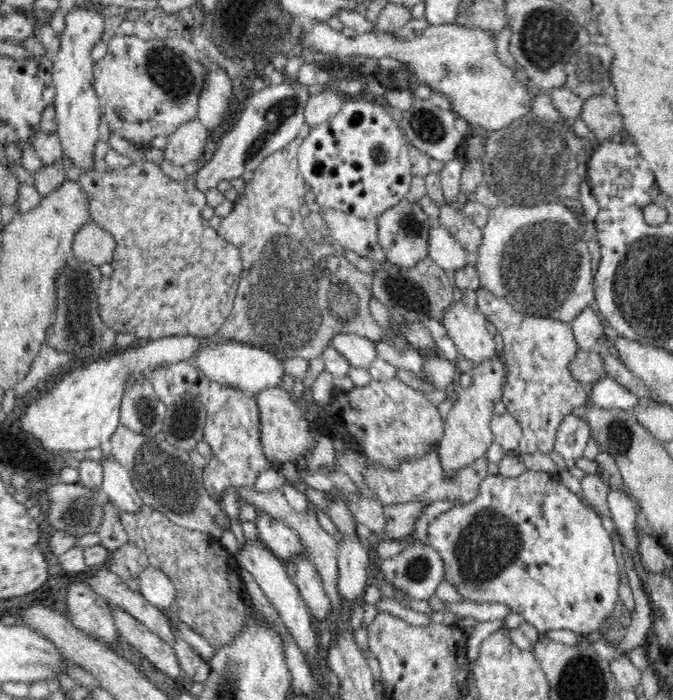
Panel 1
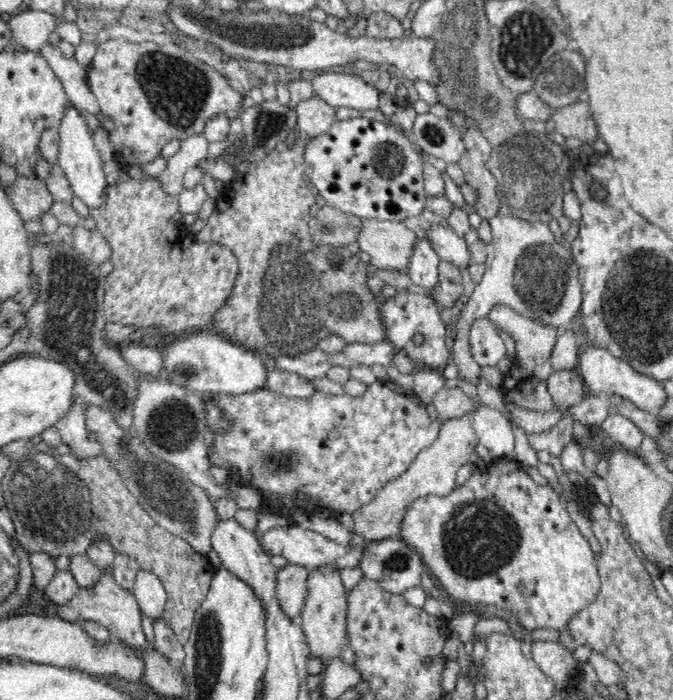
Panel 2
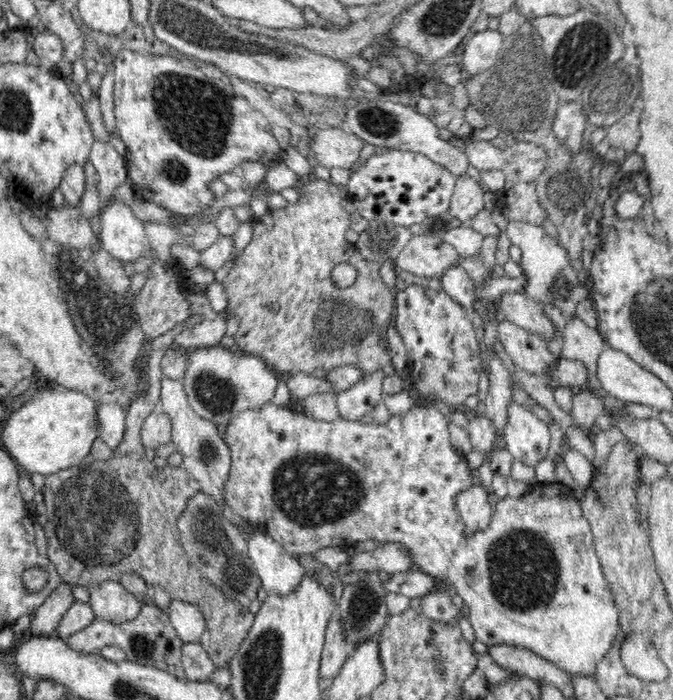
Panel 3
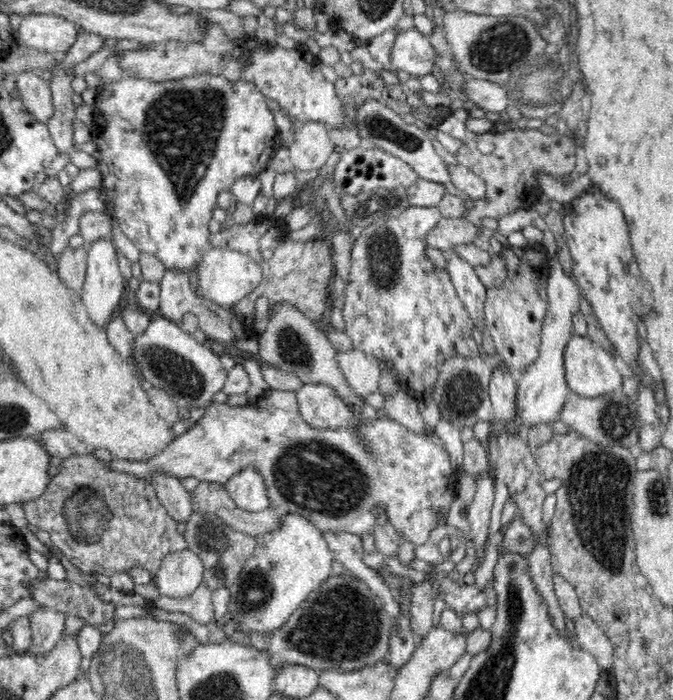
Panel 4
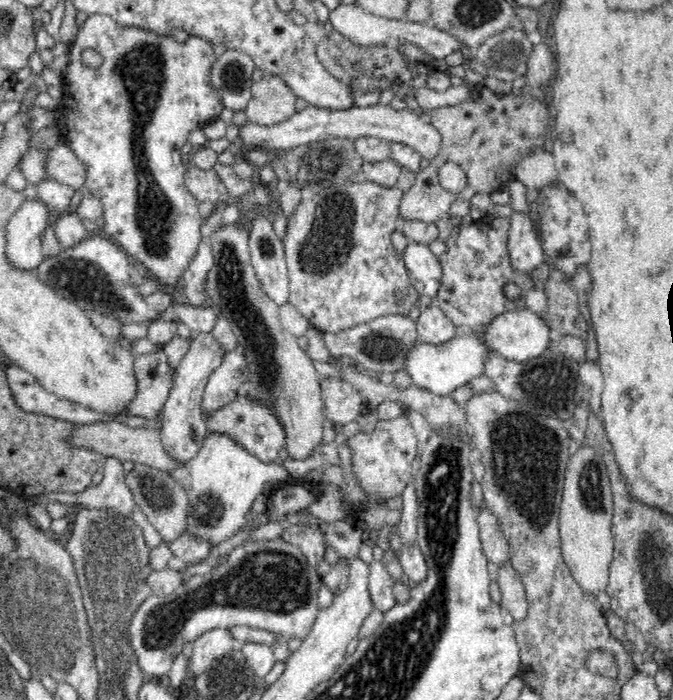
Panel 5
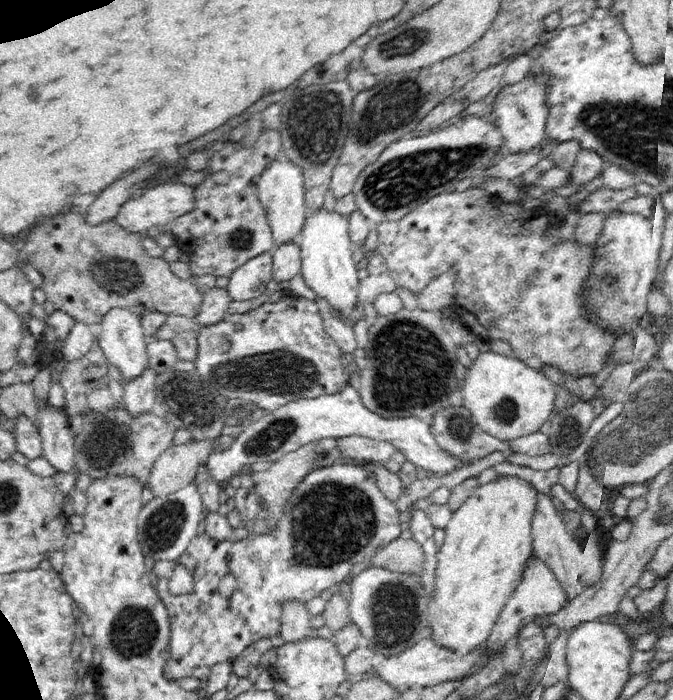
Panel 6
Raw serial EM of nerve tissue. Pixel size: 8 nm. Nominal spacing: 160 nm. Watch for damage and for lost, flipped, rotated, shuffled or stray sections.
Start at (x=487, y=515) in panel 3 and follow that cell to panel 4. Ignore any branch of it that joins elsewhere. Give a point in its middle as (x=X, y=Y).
(x=421, y=622)

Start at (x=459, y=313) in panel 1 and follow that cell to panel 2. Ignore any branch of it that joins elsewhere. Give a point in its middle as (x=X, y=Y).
(x=488, y=349)

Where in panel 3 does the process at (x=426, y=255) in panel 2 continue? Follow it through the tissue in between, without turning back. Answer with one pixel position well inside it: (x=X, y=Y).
(x=456, y=283)

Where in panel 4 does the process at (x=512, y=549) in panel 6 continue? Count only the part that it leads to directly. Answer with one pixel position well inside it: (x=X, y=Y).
(x=47, y=330)

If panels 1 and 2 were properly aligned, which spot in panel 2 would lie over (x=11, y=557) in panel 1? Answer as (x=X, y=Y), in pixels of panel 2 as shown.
(x=12, y=570)

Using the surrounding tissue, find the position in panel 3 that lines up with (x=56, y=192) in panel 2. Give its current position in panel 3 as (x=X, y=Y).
(x=82, y=220)

